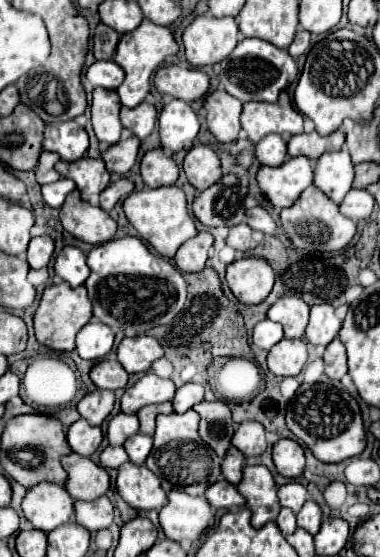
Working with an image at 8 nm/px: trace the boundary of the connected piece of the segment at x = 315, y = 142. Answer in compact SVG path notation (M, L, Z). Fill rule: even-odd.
M340 130L332 132L330 136L320 136L318 132L312 134L296 134L288 142L290 156L308 156L310 160L318 160L324 152L340 150L344 144L344 134Z

